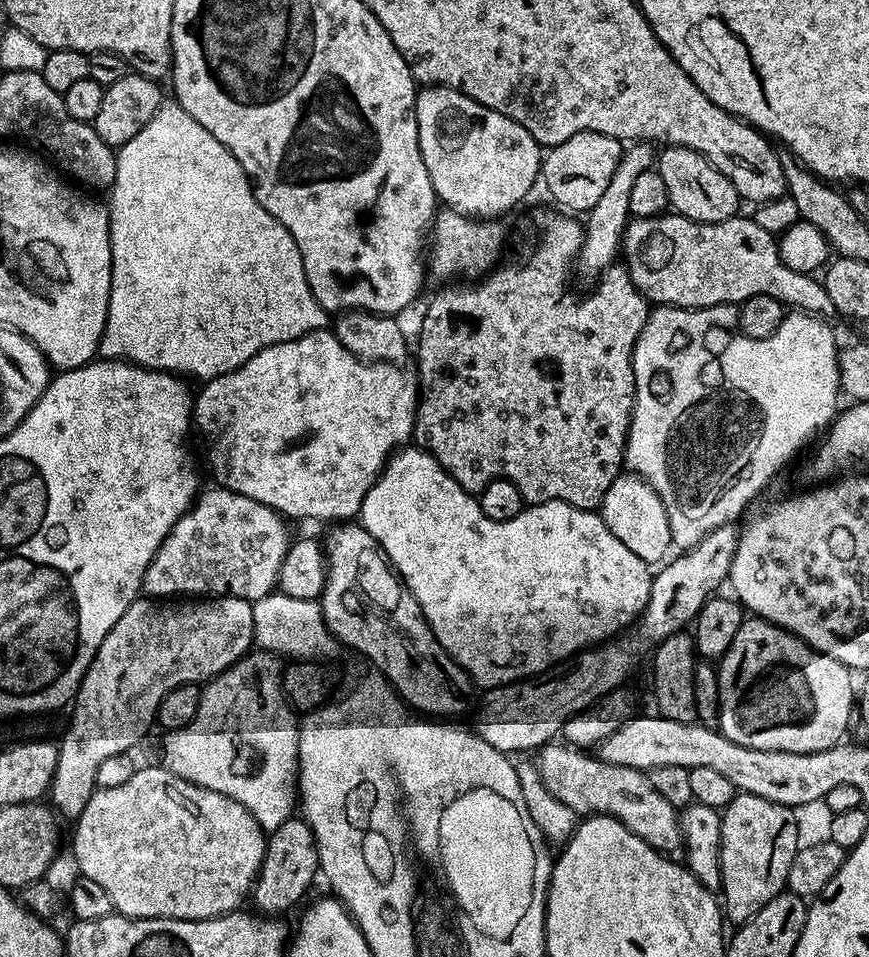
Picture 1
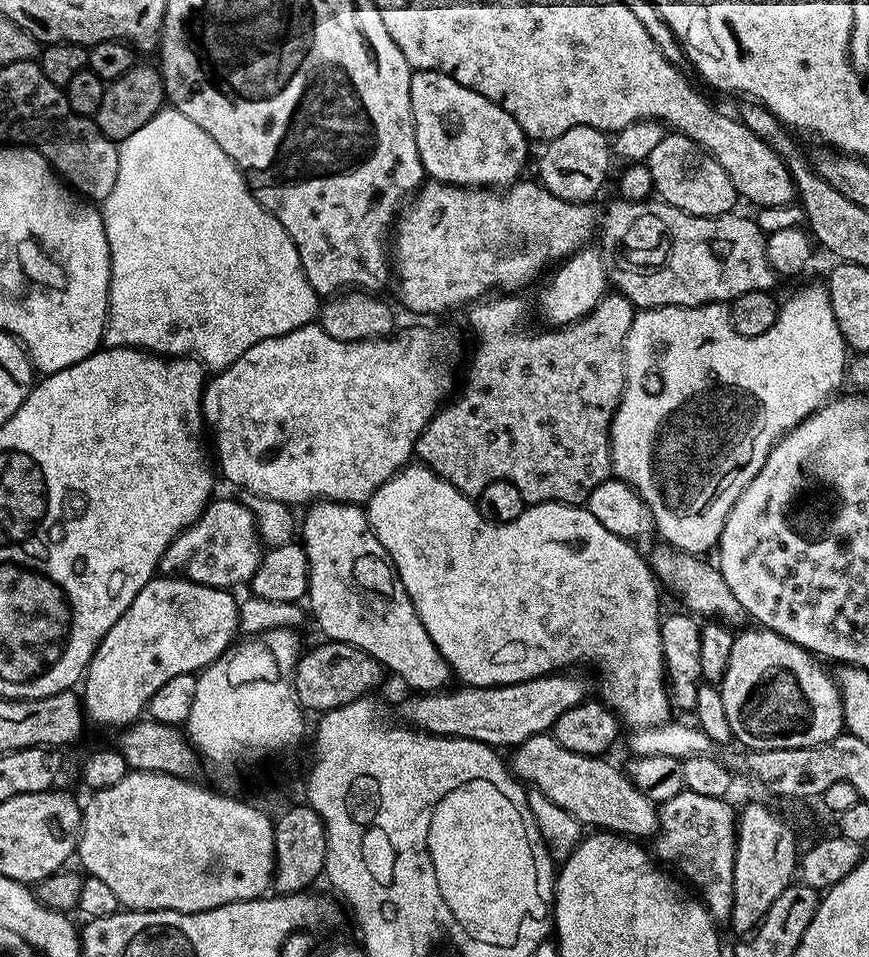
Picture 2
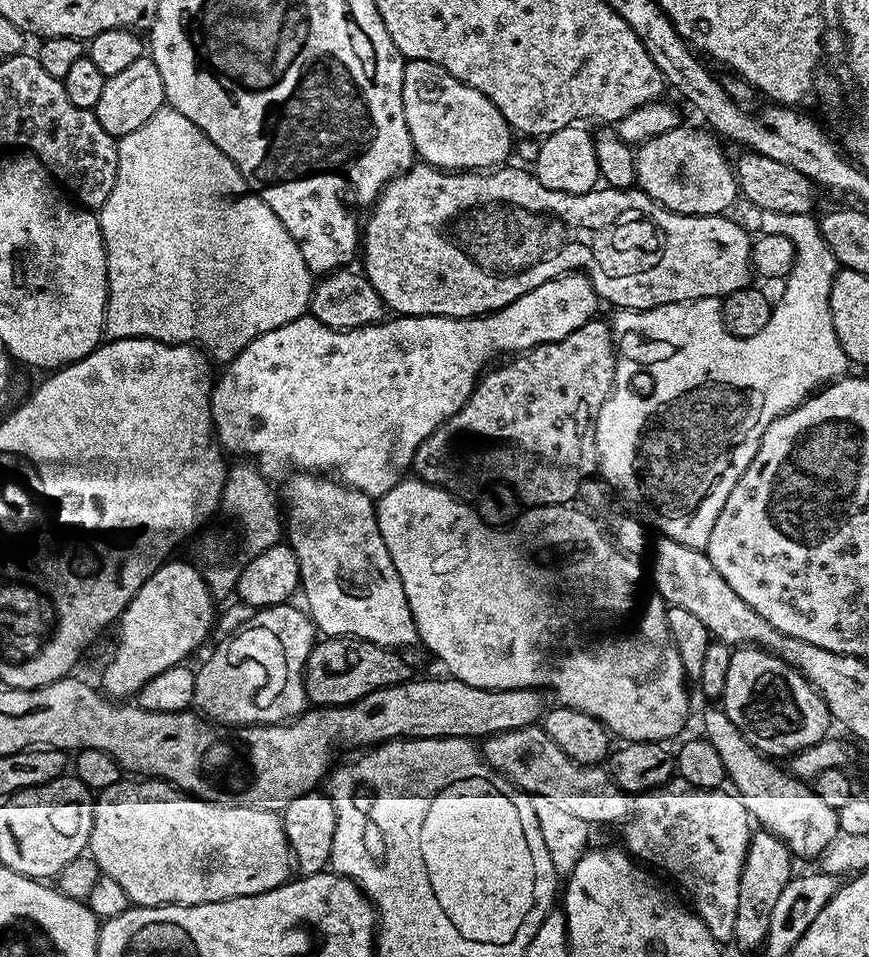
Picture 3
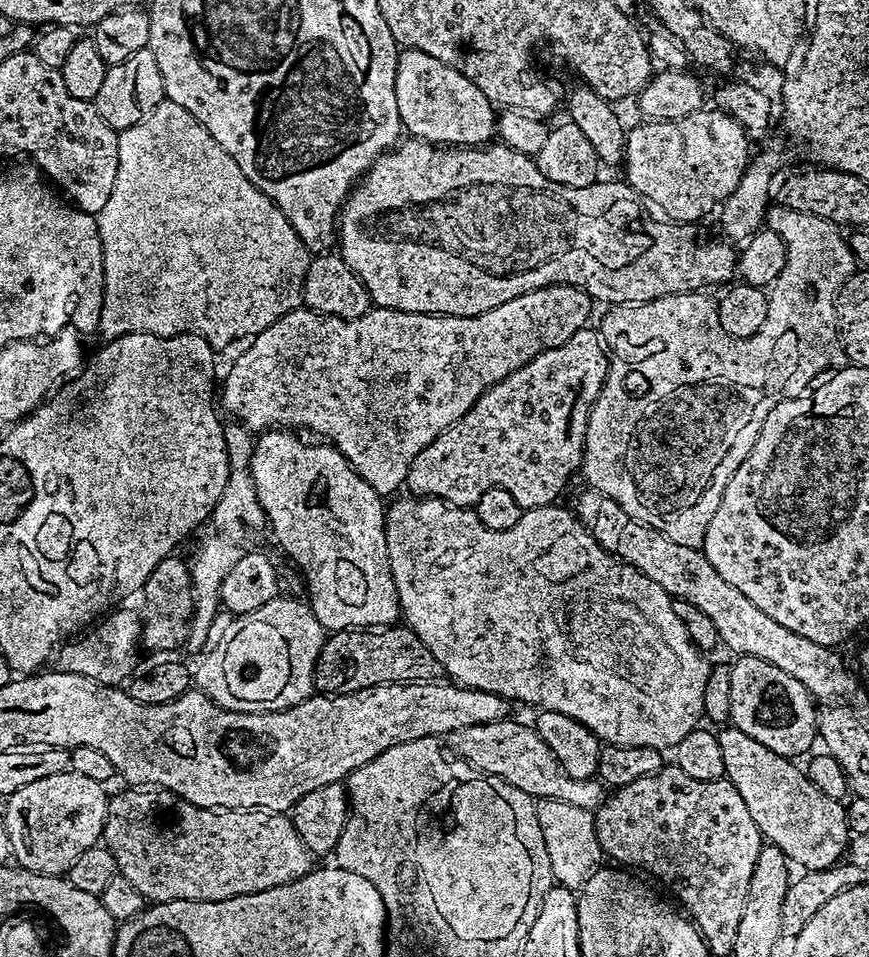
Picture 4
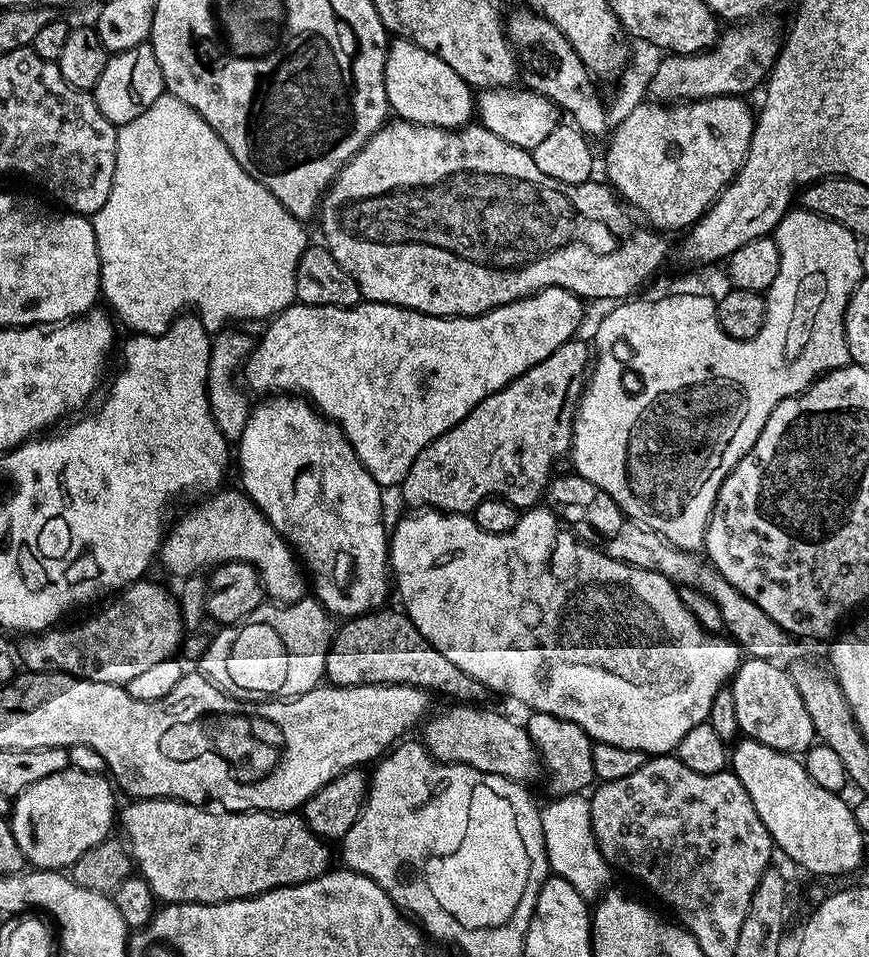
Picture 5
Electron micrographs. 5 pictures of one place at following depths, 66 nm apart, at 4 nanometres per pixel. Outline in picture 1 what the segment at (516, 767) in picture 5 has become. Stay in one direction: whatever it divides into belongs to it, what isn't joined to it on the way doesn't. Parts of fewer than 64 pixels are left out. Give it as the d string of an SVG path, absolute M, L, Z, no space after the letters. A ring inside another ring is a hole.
M549 742L539 749L534 763L542 774L542 782L556 798L566 802L577 817L613 816L634 834L641 836L650 847L665 854L679 853L682 848L678 809L658 790L650 786L647 775L639 768L614 766L599 755L574 748L563 742Z

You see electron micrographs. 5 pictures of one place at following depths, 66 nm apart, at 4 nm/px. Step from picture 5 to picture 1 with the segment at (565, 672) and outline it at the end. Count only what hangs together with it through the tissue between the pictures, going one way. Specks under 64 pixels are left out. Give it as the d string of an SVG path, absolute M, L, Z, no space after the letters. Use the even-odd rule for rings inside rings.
M405 446L392 453L384 465L383 472L370 486L366 498L360 507L359 523L364 525L382 546L382 550L388 556L388 561L396 570L396 575L404 581L404 585L414 594L434 638L454 658L454 662L468 673L473 681L484 684L485 689L495 688L497 684L510 684L513 680L523 680L547 672L553 664L567 660L569 656L584 651L586 648L599 646L613 638L619 637L623 628L631 629L639 621L644 612L646 602L650 598L652 589L652 577L654 575L650 564L628 550L610 532L601 515L587 508L575 508L561 500L546 502L545 504L533 504L525 507L514 518L506 522L494 522L494 518L486 518L480 509L480 501L471 492L467 492L450 474L442 470L437 460L419 446Z

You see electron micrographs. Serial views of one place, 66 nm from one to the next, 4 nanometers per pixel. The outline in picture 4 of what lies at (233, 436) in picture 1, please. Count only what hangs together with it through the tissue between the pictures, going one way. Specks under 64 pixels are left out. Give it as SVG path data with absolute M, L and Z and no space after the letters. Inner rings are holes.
M303 306L295 308L290 314L278 318L266 330L247 341L244 353L233 362L224 376L224 408L229 412L233 421L239 421L248 428L252 434L260 434L263 428L309 428L317 432L317 437L323 438L327 443L333 444L341 454L350 462L350 466L363 480L370 482L381 498L388 498L391 492L401 491L405 487L407 471L420 451L430 446L442 430L454 426L474 402L484 393L484 352L480 349L480 324L479 316L431 316L430 314L414 314L406 310L390 310L389 308L369 308L362 318L334 318L321 312L312 312Z

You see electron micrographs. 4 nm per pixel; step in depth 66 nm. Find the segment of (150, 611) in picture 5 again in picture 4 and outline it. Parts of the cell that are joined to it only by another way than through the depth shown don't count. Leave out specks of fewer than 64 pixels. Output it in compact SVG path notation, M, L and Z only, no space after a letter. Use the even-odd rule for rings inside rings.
M132 608L111 612L99 622L93 623L83 634L59 645L54 656L55 671L82 674L82 678L109 686L123 685L137 671L136 655L142 652L141 613L136 613Z

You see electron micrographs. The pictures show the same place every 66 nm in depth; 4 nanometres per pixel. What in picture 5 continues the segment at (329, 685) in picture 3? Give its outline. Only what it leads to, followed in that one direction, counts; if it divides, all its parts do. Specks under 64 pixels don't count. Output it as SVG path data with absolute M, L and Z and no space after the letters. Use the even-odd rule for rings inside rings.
M373 610L365 612L363 616L353 616L345 619L344 624L335 629L332 644L326 654L326 666L324 674L329 685L337 688L346 686L358 686L359 684L409 684L415 688L423 688L429 693L437 694L441 692L444 696L449 696L449 701L463 702L469 706L476 706L486 695L486 689L478 678L470 678L446 654L437 650L426 637L414 626L411 618L404 615L403 611L384 612L385 610Z

